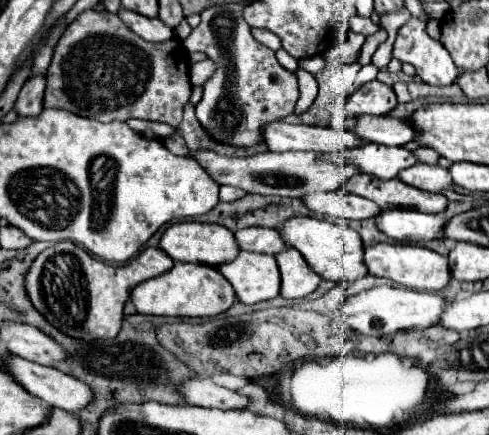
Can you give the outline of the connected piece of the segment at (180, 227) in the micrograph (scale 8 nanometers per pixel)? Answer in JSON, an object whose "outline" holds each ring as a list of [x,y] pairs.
{"outline":[[[179,222],[165,230],[161,236],[159,248],[171,256],[173,262],[199,262],[207,266],[221,266],[223,262],[235,260],[239,254],[239,246],[233,238],[233,232],[221,228],[219,224],[199,224],[199,222]]]}

